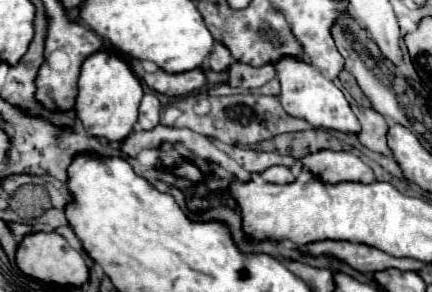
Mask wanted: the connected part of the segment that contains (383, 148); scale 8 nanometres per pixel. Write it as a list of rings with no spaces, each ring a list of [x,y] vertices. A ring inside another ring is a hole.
[[[351,101],[351,109],[361,123],[361,131],[357,133],[359,143],[363,143],[367,149],[371,149],[375,153],[391,155],[391,151],[387,147],[387,121],[377,111],[359,107],[355,101]]]

